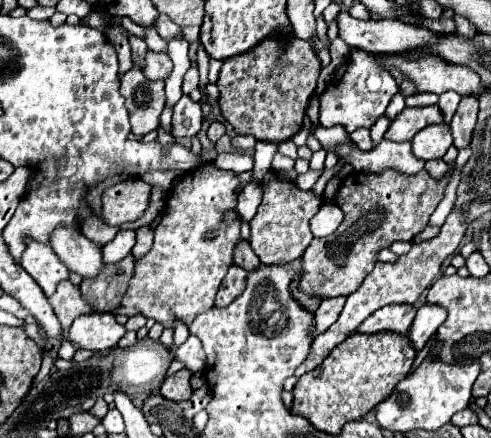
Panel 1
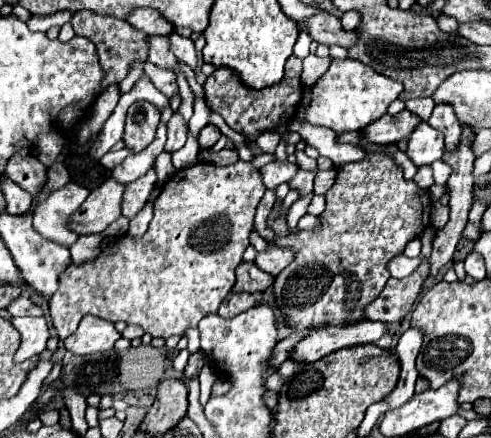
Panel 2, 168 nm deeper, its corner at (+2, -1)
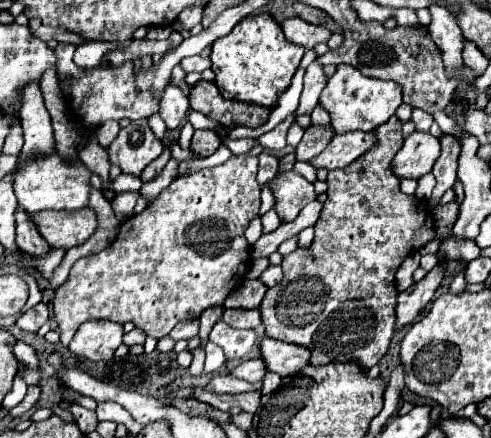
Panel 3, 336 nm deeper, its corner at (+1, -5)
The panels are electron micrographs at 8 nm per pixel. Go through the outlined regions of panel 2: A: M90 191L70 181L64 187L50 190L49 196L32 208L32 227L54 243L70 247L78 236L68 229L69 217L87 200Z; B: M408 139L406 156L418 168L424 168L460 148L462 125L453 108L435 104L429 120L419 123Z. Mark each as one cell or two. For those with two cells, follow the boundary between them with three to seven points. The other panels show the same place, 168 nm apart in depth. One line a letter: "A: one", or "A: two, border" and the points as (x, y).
A: one
B: two, border (425, 122), (441, 134), (443, 137), (442, 147), (446, 153)

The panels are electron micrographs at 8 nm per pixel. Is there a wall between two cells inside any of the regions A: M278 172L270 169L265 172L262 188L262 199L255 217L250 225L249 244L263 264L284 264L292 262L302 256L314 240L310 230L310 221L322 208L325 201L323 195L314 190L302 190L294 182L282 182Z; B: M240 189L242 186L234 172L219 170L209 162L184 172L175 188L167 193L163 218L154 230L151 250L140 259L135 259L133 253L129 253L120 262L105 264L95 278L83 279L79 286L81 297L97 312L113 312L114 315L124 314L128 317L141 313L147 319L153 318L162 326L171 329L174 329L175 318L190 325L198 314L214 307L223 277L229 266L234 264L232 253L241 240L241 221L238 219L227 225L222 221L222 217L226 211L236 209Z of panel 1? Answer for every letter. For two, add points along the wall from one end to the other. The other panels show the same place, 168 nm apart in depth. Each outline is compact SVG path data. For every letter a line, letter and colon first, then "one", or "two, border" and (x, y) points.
A: one
B: two, border (136, 259), (126, 291), (113, 312)

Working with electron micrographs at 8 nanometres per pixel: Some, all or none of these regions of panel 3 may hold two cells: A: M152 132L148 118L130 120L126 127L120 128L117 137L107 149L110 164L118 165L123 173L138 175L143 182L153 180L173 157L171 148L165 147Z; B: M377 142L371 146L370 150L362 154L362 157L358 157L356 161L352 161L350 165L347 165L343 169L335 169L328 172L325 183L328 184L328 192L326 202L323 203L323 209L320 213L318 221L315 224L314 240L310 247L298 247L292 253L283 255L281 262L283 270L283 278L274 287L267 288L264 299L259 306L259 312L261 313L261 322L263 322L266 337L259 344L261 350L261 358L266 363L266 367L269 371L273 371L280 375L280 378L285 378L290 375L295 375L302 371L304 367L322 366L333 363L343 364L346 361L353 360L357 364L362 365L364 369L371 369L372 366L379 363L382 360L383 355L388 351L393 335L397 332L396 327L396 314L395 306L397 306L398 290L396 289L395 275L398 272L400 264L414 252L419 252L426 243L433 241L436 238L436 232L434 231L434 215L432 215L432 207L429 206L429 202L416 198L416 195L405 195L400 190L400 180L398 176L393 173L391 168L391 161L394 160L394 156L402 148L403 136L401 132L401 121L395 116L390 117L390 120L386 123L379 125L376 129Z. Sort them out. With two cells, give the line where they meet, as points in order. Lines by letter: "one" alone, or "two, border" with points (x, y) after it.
A: two, border (165, 147), (152, 161), (139, 176)
B: two, border (266, 336), (306, 347), (310, 352), (310, 364)

